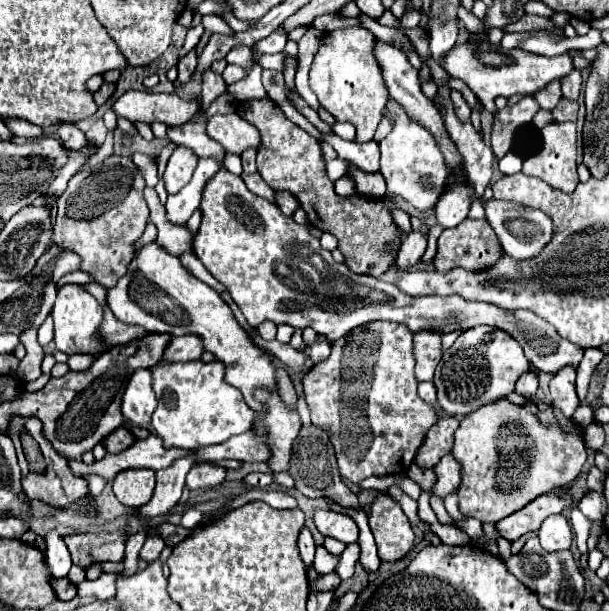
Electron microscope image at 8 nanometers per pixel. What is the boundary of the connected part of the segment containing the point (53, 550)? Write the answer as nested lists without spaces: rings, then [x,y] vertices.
[[[51,530],[47,536],[47,564],[49,564],[49,570],[51,570],[51,576],[55,578],[65,578],[69,568],[73,566],[71,562],[71,554],[63,542],[63,536],[57,532],[57,530]]]

